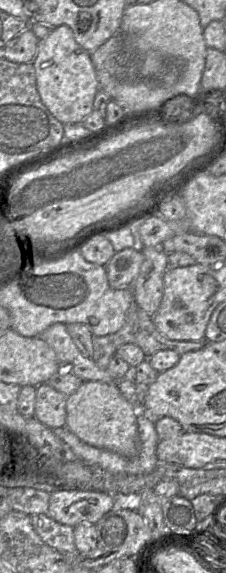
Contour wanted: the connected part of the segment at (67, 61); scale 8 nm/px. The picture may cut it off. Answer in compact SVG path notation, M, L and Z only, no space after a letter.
M66 25L51 28L48 35L39 41L32 64L36 74L37 91L50 113L62 124L82 123L93 111L99 83L91 53L75 41L72 30Z

